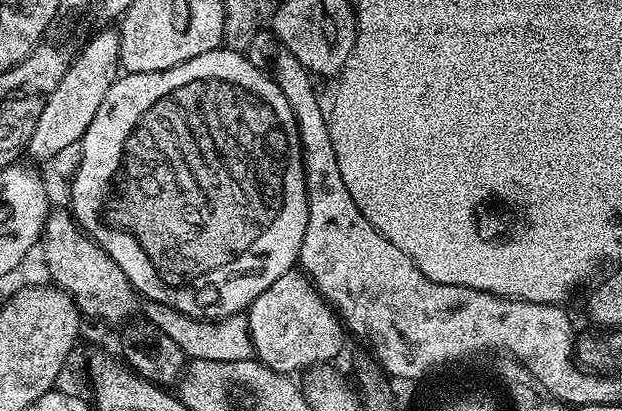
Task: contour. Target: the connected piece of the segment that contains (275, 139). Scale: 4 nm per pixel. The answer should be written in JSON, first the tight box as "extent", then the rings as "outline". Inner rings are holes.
{"extent":[69,47,309,321],"outline":[[[220,47],[205,51],[205,55],[197,55],[185,63],[177,63],[177,67],[169,67],[165,71],[124,72],[113,83],[113,87],[109,87],[109,95],[105,95],[101,107],[97,107],[97,115],[93,115],[93,123],[89,123],[85,131],[80,151],[80,165],[69,181],[69,212],[80,230],[102,247],[113,263],[121,267],[121,271],[125,271],[136,294],[142,295],[147,301],[168,305],[198,321],[224,321],[226,317],[242,314],[254,303],[257,295],[265,291],[265,287],[273,287],[281,275],[296,268],[301,239],[305,239],[305,223],[309,219],[303,152],[297,135],[297,123],[293,107],[289,107],[285,95],[281,95],[279,84],[261,72],[242,52]]]}

